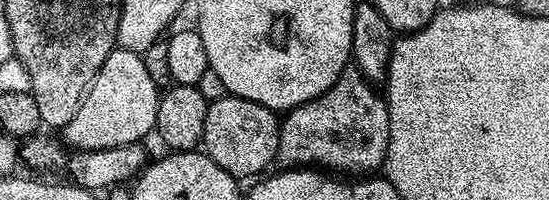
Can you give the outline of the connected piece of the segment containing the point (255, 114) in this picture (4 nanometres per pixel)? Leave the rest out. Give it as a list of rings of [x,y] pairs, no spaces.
[[[226,95],[217,101],[209,102],[201,145],[205,156],[210,157],[219,167],[223,167],[223,171],[238,179],[253,176],[256,178],[266,172],[264,169],[269,164],[277,161],[280,134],[281,123],[274,110],[251,99]]]

